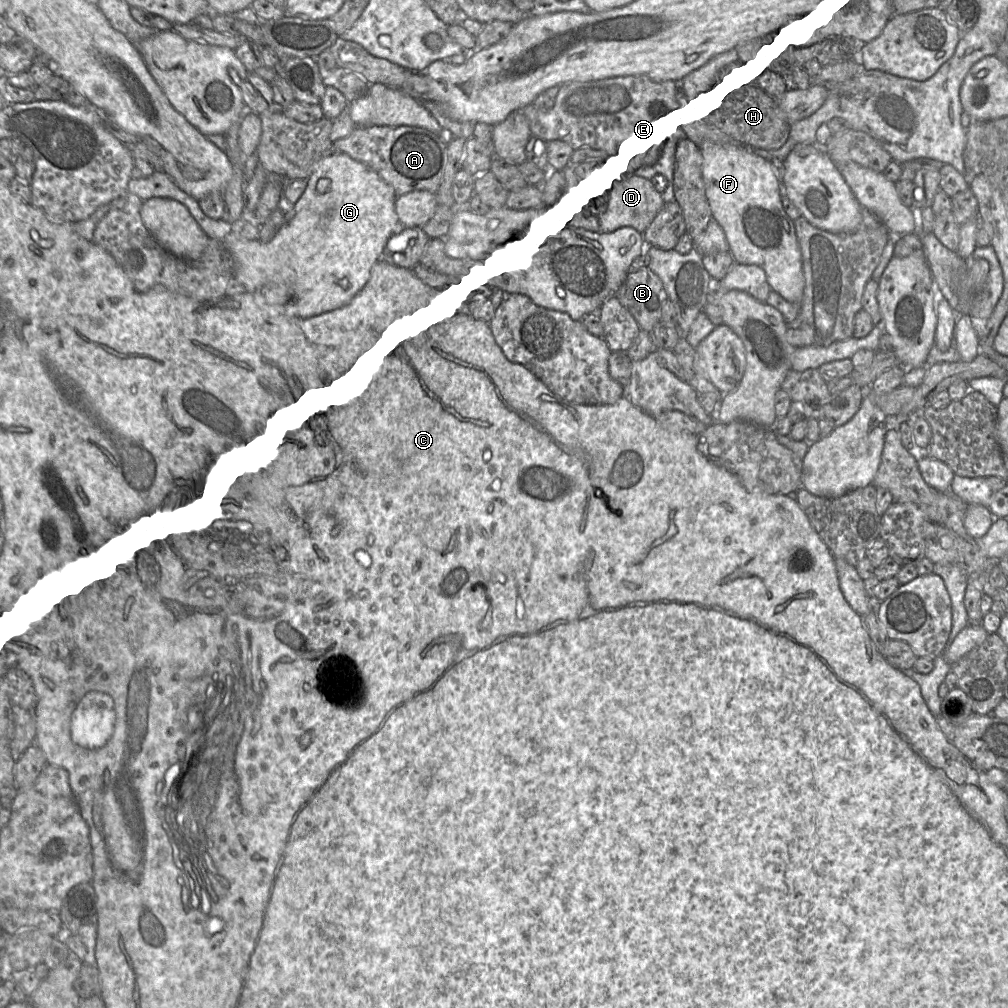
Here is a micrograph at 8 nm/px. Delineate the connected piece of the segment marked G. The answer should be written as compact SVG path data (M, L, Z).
M333 152L324 157L315 164L314 170L306 180L307 185L304 192L297 202L290 207L287 221L278 229L277 234L271 241L246 240L234 232L227 234L222 241L223 247L232 263L234 277L248 293L253 295L254 301L257 305L260 305L260 309L271 316L306 319L334 311L348 304L367 284L372 267L382 260L382 254L388 240L401 228L395 208L397 197L393 189L374 170L362 162L352 159L347 154Z

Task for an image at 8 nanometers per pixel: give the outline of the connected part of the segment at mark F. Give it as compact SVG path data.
M704 140L700 149L705 194L712 218L723 229L734 261L763 268L771 289L798 306L804 291L802 258L794 221L782 206L778 167L735 143Z

